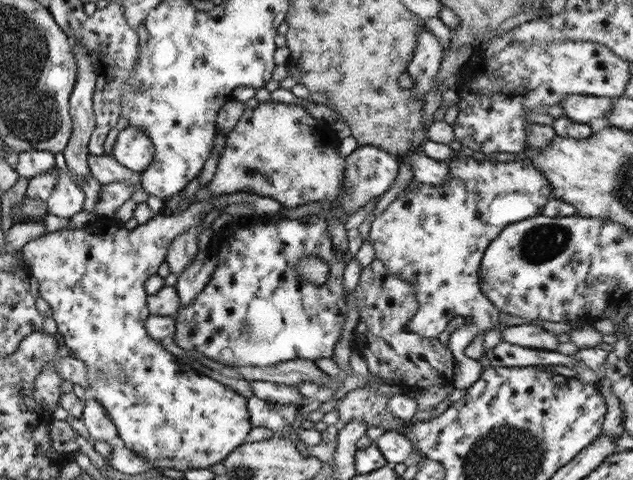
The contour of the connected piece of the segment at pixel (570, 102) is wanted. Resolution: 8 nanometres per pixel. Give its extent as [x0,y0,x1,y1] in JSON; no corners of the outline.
[557,94,613,125]

